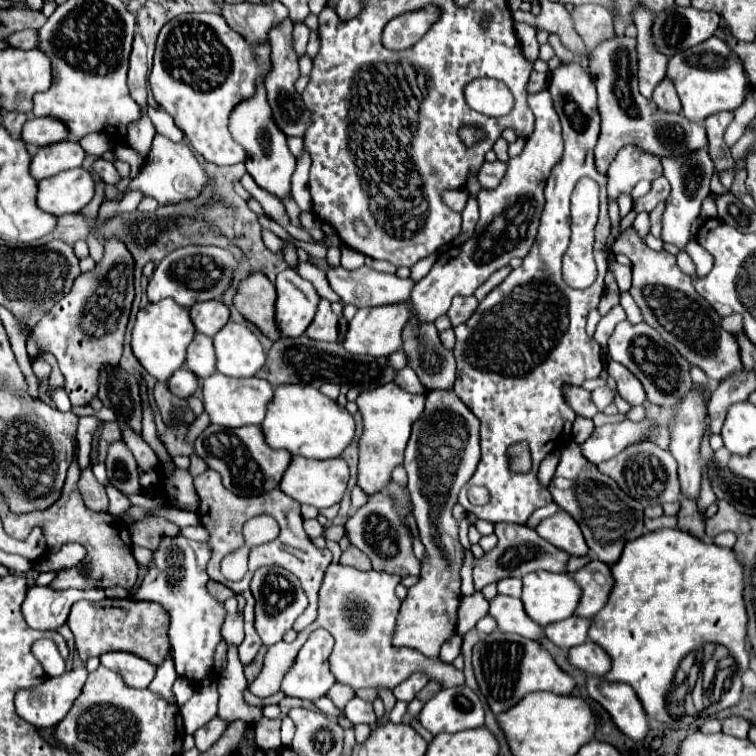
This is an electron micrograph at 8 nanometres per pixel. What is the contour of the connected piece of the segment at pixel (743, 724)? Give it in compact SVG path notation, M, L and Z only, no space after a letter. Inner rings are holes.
M730 717L724 721L724 727L722 727L724 733L740 737L740 739L748 735L748 729L750 729L750 721L746 721L744 717Z

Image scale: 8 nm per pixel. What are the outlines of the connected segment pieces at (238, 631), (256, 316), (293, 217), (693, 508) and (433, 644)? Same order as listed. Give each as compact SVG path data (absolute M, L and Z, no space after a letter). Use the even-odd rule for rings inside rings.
M236 597L226 599L224 605L226 605L226 611L228 611L228 617L226 617L224 627L222 627L222 637L228 645L240 645L242 639L244 639L244 629L242 629L242 617L236 615L236 609L238 609Z
M252 273L246 281L240 283L234 297L234 305L246 319L258 325L258 329L266 337L270 337L272 341L278 341L282 337L274 319L276 289L264 273Z
M284 198L282 202L284 203L286 212L288 213L288 216L290 217L291 223L293 225L296 225L296 227L301 227L301 223L299 220L299 214L301 210L298 207L295 200L293 198Z
M682 499L680 511L678 511L678 527L686 533L692 533L696 537L704 537L704 515L698 511L696 501Z
M452 389L428 391L426 409L412 425L412 435L404 455L408 491L414 501L414 519L426 547L426 557L422 561L418 583L408 589L406 599L400 605L392 645L412 647L426 657L438 657L440 647L456 633L464 547L458 541L458 521L452 517L452 507L480 461L478 429L480 421Z

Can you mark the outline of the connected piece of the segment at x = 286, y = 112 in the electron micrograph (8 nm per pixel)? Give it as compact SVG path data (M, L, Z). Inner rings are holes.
M290 17L284 19L282 23L274 25L270 29L270 45L274 53L274 73L266 77L266 95L268 95L268 105L272 109L272 119L276 125L282 129L286 137L302 137L306 129L312 125L312 111L304 105L302 97L296 93L294 83L300 77L300 67L298 67L298 53L292 47L292 21Z

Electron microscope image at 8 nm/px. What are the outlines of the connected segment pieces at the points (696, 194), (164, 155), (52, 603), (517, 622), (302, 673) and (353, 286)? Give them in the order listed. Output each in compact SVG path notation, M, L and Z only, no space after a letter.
M702 149L682 159L662 159L662 167L664 167L664 177L672 185L672 193L666 199L666 211L662 215L662 241L674 243L676 247L684 249L684 245L694 237L690 231L692 223L698 219L700 205L710 193L710 179L714 175L714 165L708 153Z
M156 135L152 149L148 153L148 161L142 165L140 175L130 181L126 193L130 189L140 189L144 195L154 197L160 205L166 205L166 203L178 203L184 199L198 197L202 189L208 185L208 181L210 177L206 175L206 171L202 169L202 165L198 163L198 159L194 157L194 153L186 143L174 143L162 135Z
M32 587L28 589L26 601L22 605L22 613L26 623L32 629L46 631L46 629L58 629L66 623L70 607L80 601L100 601L104 599L102 589L68 589L68 591L54 591L50 587Z
M498 595L494 601L490 601L490 615L496 619L498 627L504 633L516 633L516 635L522 635L532 641L542 641L546 637L544 627L534 623L526 615L520 599Z
M316 629L308 637L304 647L300 649L296 665L286 673L286 677L282 681L282 691L290 697L308 699L308 701L316 701L316 699L324 697L328 693L328 689L336 683L336 679L328 667L328 657L332 653L332 647L334 647L334 637L330 637L330 633L326 629Z
M328 267L326 271L332 291L344 301L356 307L374 307L406 301L410 289L414 287L412 279L400 279L396 275L378 273L372 267L358 267L354 271L338 267Z

